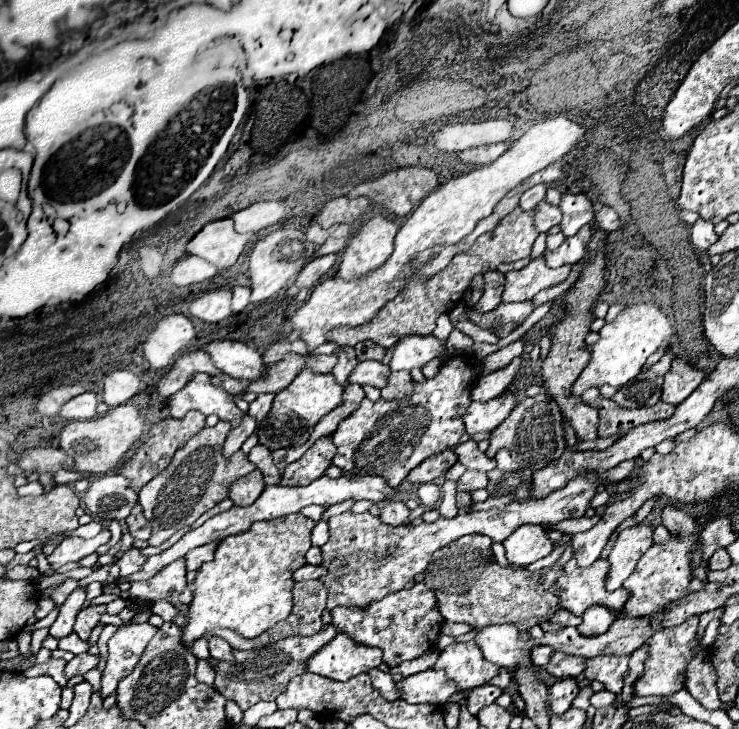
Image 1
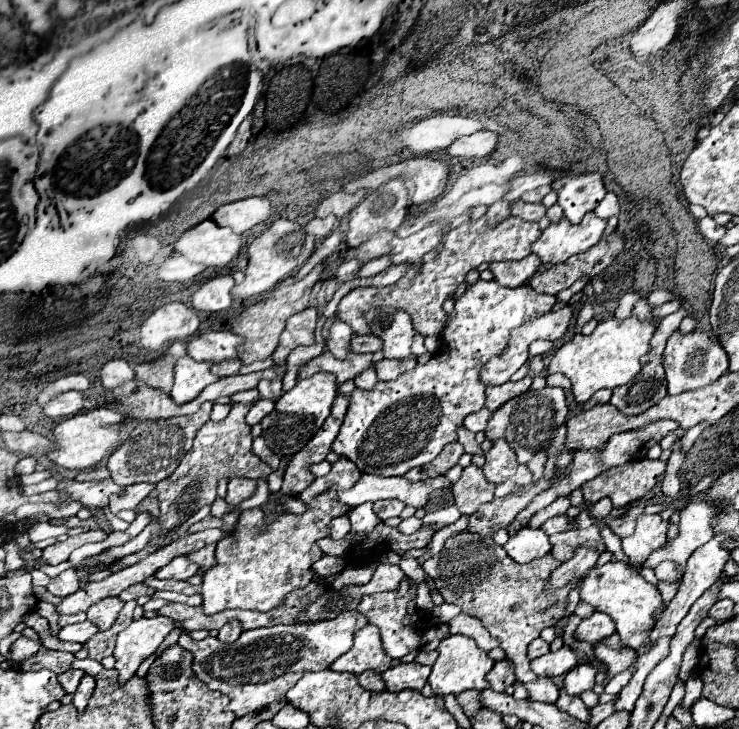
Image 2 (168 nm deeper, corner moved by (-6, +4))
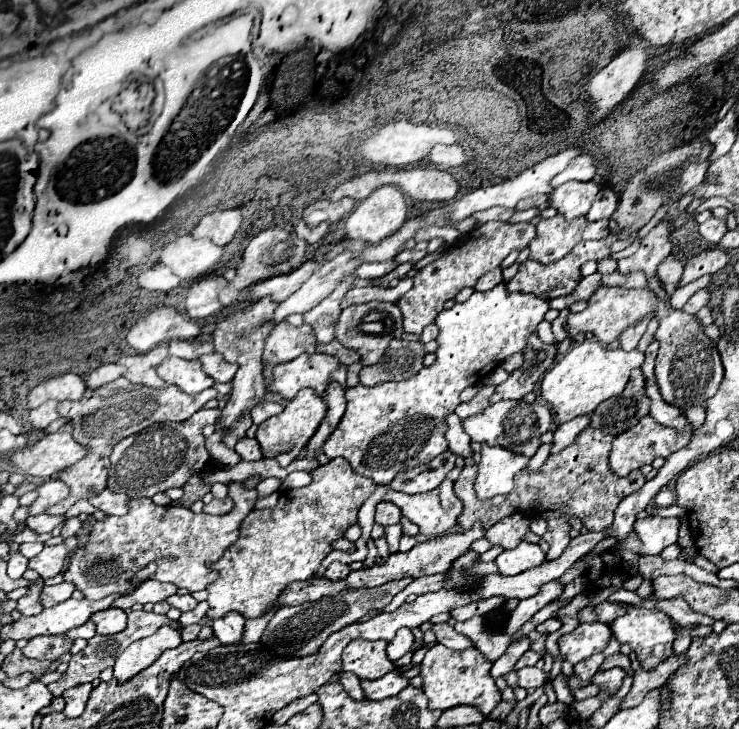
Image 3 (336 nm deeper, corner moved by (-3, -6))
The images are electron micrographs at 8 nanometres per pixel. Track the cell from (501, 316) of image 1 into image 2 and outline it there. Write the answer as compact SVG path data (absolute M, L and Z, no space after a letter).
M478 280L474 286L468 286L464 296L454 304L456 318L448 318L446 328L442 330L442 346L426 364L416 364L412 370L404 372L394 382L378 382L374 390L354 390L350 406L340 428L338 438L332 444L332 450L348 460L352 460L364 474L380 476L404 476L416 466L428 464L434 456L450 442L458 440L458 428L464 418L472 412L478 412L484 406L486 384L480 380L482 366L492 358L500 356L510 342L510 332L526 322L530 316L542 316L552 310L556 296L538 294L532 288L504 288L500 284Z

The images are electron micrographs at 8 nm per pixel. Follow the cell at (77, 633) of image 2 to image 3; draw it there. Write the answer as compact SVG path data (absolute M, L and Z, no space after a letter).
M89 620L89 622L85 622L83 626L79 626L79 628L73 628L73 630L69 630L67 632L67 636L69 638L73 638L73 640L77 640L77 638L93 638L95 636L95 624Z

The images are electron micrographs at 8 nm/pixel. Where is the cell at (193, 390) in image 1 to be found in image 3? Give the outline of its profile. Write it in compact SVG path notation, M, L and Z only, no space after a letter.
M165 358L159 368L159 376L165 382L179 386L185 394L199 394L205 388L211 388L215 382L203 372L199 360L183 360L183 358Z

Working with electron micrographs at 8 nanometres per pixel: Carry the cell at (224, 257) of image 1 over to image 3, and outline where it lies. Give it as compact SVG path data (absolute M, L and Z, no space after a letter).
M181 236L165 246L161 262L171 266L171 270L183 280L197 280L209 274L223 256L223 248L215 246L211 240L193 240L191 236Z

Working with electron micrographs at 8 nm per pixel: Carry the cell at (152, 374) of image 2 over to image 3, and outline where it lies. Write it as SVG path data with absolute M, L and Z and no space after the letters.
M159 344L153 350L149 350L147 354L135 354L135 356L123 356L119 360L119 364L125 366L123 376L133 382L133 384L143 384L143 386L161 386L163 380L157 374L157 366L159 362L167 358L167 344Z

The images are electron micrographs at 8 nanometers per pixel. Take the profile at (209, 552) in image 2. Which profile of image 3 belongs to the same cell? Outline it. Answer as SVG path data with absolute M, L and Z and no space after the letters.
M241 482L229 484L229 496L235 496L235 506L223 516L195 514L183 506L157 506L149 498L137 498L129 502L129 512L125 516L105 516L97 520L91 528L85 546L75 550L63 572L65 582L75 584L75 588L89 600L101 600L111 594L125 594L139 570L149 562L157 564L151 580L171 582L177 588L189 592L205 590L215 582L217 574L207 562L215 562L221 554L239 538L239 526L243 518L253 510L257 500L257 490L247 488Z

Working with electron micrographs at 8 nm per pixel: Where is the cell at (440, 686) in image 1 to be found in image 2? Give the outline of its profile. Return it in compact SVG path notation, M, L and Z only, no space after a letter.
M398 664L394 668L388 668L382 678L388 684L390 692L402 692L402 690L416 690L422 692L426 686L430 674L430 666L422 664Z

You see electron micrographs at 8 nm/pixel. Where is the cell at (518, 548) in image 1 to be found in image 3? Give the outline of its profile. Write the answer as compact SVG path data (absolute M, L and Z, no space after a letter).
M521 542L513 550L503 550L495 558L495 566L499 574L505 574L505 576L525 572L529 568L539 566L541 562L545 562L545 552L537 544L529 544L529 542Z

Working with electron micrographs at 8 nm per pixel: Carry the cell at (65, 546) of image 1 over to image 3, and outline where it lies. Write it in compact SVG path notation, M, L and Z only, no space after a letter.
M69 536L65 538L61 544L57 546L45 546L41 554L37 554L35 558L29 560L29 568L31 570L37 570L39 576L45 580L45 578L53 578L57 576L61 570L63 570L63 564L65 564L65 558L67 554L77 548L79 542L75 536Z

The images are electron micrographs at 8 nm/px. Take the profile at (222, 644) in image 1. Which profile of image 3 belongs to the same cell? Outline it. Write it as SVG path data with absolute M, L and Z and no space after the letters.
M229 612L223 618L213 620L213 634L223 642L223 644L239 644L243 638L243 626L245 618L239 612Z

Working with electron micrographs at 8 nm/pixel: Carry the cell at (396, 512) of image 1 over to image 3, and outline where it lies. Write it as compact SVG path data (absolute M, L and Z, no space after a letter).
M379 502L377 504L377 512L375 512L375 522L381 526L391 526L397 524L401 518L401 510L391 504L391 502Z

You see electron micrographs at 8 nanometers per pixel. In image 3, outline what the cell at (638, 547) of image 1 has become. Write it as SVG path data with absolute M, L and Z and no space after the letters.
M647 516L643 520L637 520L635 530L643 542L641 554L657 556L665 546L675 544L679 524L681 524L679 518L659 518L659 516Z

